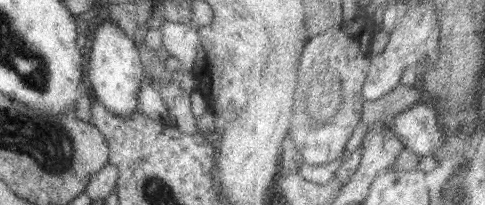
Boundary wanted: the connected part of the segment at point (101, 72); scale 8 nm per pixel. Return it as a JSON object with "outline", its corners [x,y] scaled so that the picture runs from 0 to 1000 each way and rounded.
{"outline":[[[216,107],[200,127],[194,156],[194,195],[190,205],[190,254],[186,254],[186,293],[177,312],[177,361],[181,390],[194,439],[194,463],[206,502],[210,502],[227,546],[239,566],[260,576],[266,556],[285,537],[285,454],[293,405],[303,385],[293,380],[295,293],[293,263],[287,259],[287,229],[276,185],[266,180],[243,122],[235,107]]]}

